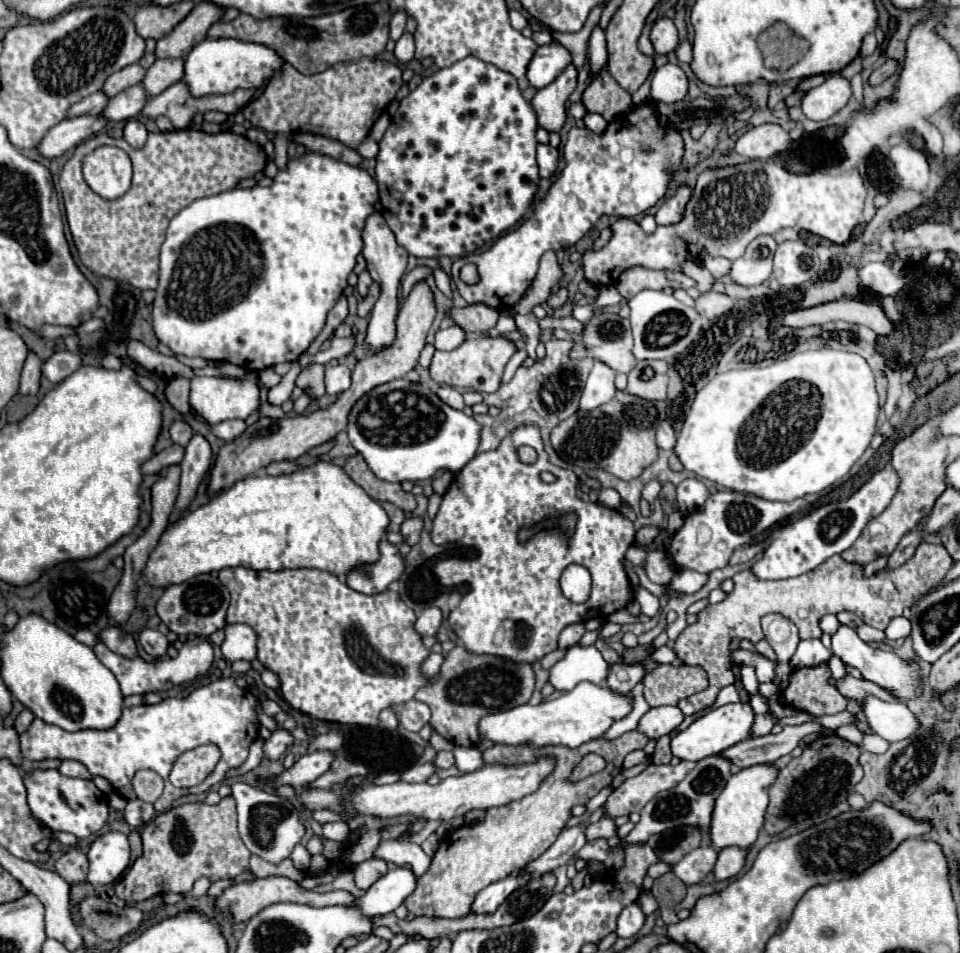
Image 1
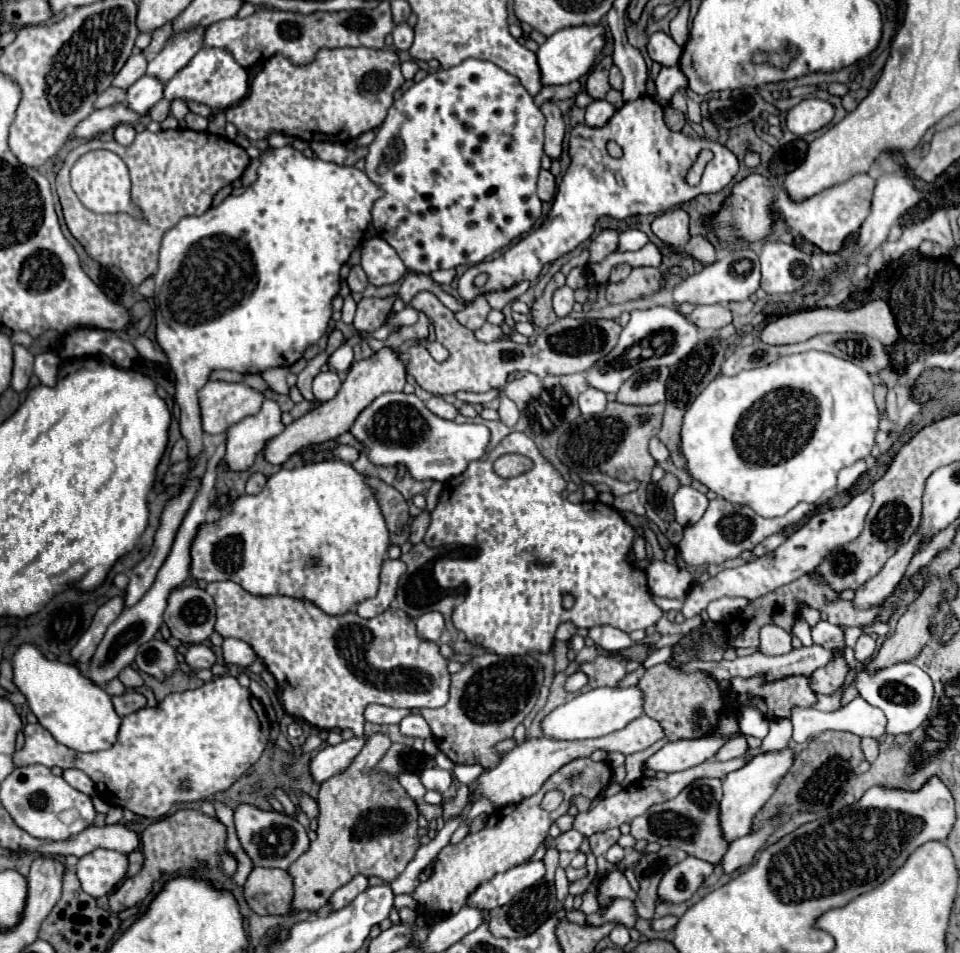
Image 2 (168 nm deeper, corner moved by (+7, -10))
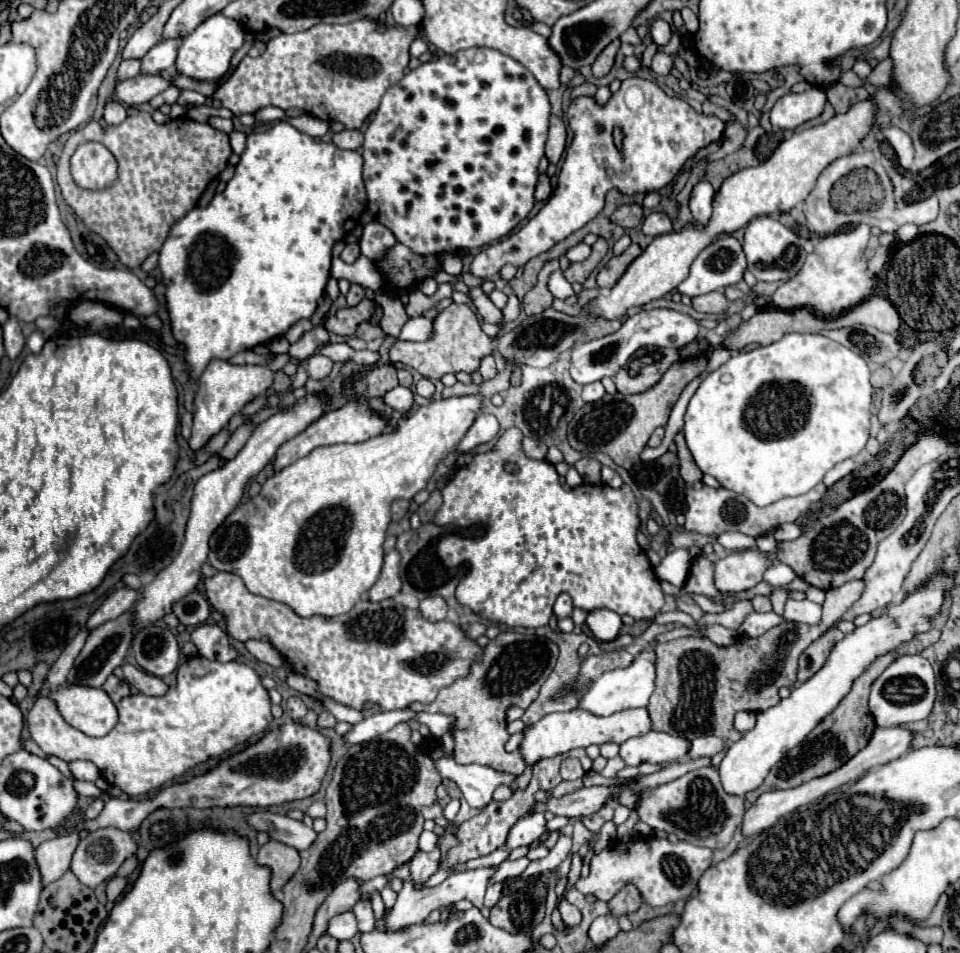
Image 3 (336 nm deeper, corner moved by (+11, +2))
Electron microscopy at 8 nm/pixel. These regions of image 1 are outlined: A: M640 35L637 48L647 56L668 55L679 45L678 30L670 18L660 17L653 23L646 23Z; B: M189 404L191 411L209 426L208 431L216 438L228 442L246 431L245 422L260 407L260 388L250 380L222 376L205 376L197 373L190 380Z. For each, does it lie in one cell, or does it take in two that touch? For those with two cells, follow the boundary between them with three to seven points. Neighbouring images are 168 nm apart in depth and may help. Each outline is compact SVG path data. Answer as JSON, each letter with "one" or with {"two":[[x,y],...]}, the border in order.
{"A":{"two":[[653,22],[648,37],[655,54]]},"B":{"two":[[244,421],[239,418],[225,419],[209,426]]}}

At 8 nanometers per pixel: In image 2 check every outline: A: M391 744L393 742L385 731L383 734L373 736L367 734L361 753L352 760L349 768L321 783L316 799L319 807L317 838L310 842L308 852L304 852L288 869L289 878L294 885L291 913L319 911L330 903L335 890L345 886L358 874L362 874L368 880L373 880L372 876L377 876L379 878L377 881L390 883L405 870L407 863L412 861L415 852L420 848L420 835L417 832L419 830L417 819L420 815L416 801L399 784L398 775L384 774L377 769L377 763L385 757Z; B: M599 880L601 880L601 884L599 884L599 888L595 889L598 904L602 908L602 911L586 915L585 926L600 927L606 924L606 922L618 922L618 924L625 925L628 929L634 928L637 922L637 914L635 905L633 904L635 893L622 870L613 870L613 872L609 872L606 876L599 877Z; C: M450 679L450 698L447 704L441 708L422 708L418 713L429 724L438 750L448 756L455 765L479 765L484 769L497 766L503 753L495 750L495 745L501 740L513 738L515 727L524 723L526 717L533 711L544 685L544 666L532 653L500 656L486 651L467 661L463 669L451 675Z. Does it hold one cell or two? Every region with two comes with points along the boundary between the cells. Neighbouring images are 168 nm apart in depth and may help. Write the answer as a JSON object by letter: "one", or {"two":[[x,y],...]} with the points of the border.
{"A":"one","B":{"two":[[632,901],[628,898],[619,897],[612,900],[602,909]]},"C":"one"}

